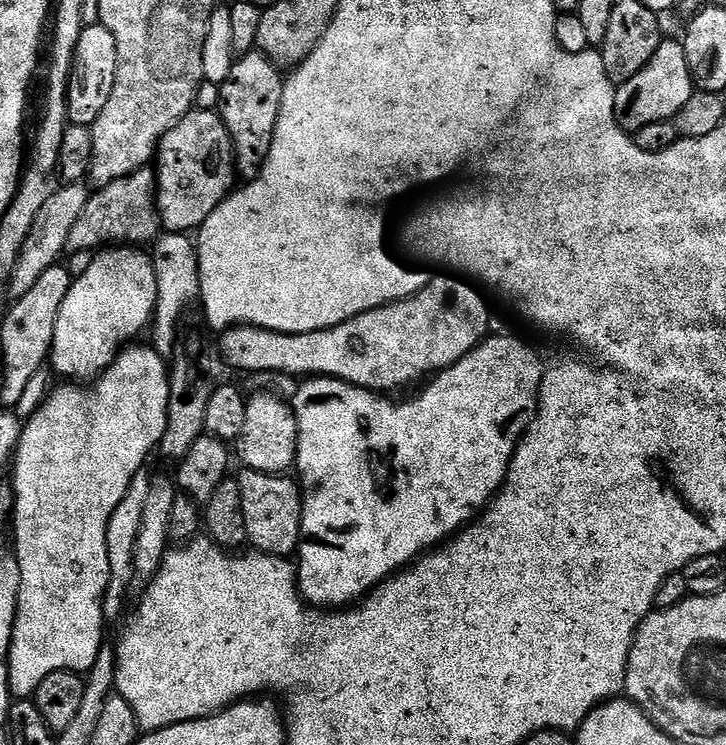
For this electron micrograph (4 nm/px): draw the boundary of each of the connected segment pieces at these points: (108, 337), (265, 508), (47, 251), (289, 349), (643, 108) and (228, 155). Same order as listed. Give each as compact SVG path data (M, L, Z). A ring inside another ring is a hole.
M109 246L97 251L86 269L86 274L73 279L70 294L66 294L62 310L58 310L58 326L54 326L54 342L50 353L51 371L64 376L60 378L68 382L95 380L116 361L117 354L125 346L135 341L132 339L143 328L145 331L151 325L157 302L158 278L152 265L152 257L147 251L136 246Z
M244 468L239 473L242 490L242 514L246 518L248 544L257 552L268 556L291 557L300 547L302 530L302 510L304 499L300 496L300 485L295 479L287 480L284 474L255 472ZM292 552L292 553L291 553Z
M83 183L64 184L54 194L54 198L48 199L46 206L42 206L38 218L34 221L34 230L30 230L26 238L26 246L22 246L20 261L16 263L16 268L12 271L10 289L12 288L13 297L26 294L26 290L30 290L30 286L34 286L34 282L38 282L38 278L42 278L46 270L55 268L61 263L68 246L70 230L74 230L74 222L78 222L82 210L86 210L90 192L84 187Z
M439 275L410 298L366 310L366 314L358 314L333 328L306 334L271 332L252 324L238 324L227 328L219 337L220 352L225 362L240 372L281 372L284 376L299 378L329 376L359 388L368 388L371 392L392 394L395 388L404 388L423 376L431 377L445 368L451 368L454 362L466 358L466 354L470 354L470 350L477 348L485 339L484 306L466 288L467 285L458 283L451 275Z
M661 39L654 58L634 78L619 85L616 90L616 117L624 131L635 134L650 122L675 121L678 110L690 102L694 89L690 78L690 66L686 66L686 50L679 39Z
M193 110L187 112L160 140L160 146L154 157L154 171L156 174L156 208L160 212L160 222L164 232L191 233L199 229L210 214L233 191L238 180L236 155L232 152L230 130L226 130L226 122L222 122L219 111Z

